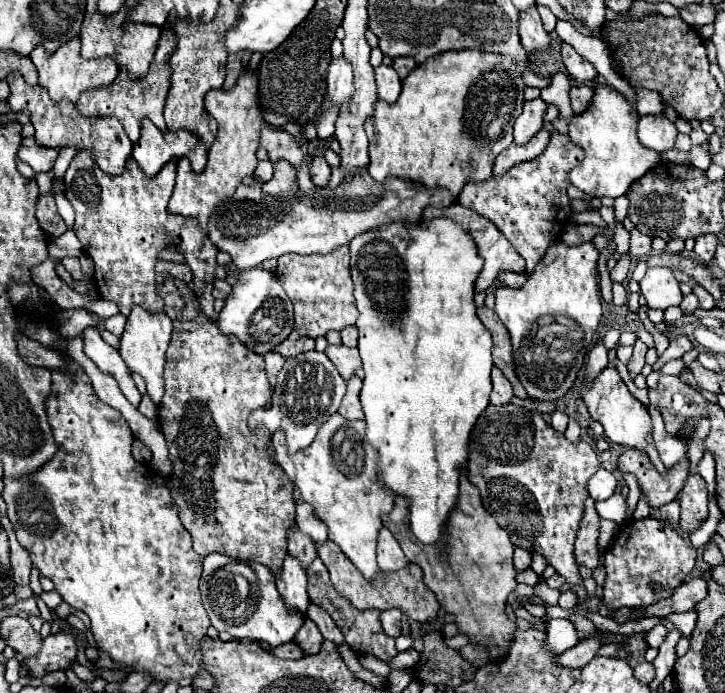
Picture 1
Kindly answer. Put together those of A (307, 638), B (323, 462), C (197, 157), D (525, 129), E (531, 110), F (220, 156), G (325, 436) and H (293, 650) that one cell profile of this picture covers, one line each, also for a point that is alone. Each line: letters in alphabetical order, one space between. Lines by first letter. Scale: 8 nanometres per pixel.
A
B G
C
D E
F
H

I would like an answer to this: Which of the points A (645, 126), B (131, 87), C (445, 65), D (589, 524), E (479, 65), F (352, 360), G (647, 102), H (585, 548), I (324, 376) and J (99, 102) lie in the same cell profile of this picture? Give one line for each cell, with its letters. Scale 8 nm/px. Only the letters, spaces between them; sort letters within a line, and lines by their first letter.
A
B J
C E
D H
F
G
I

